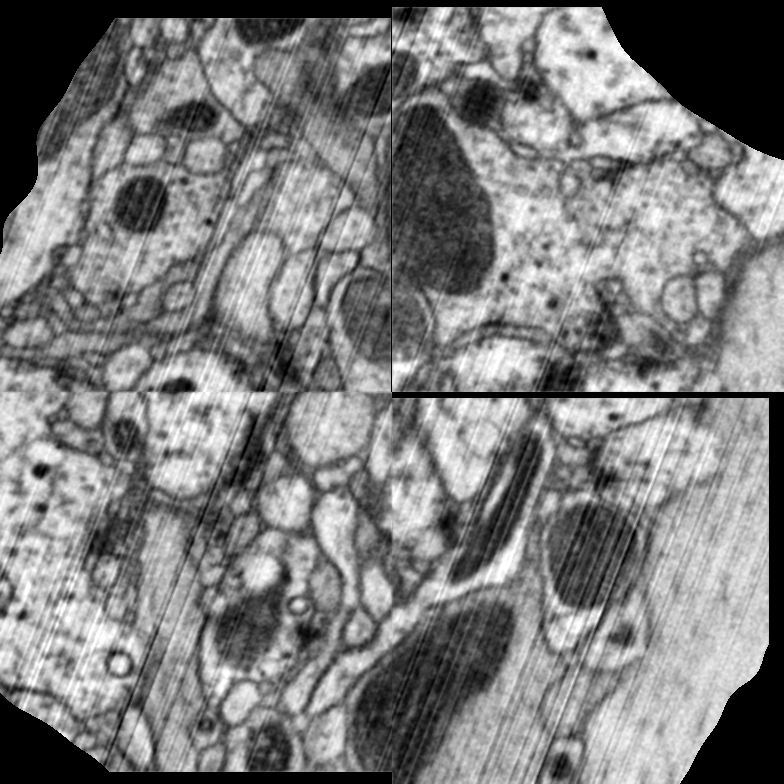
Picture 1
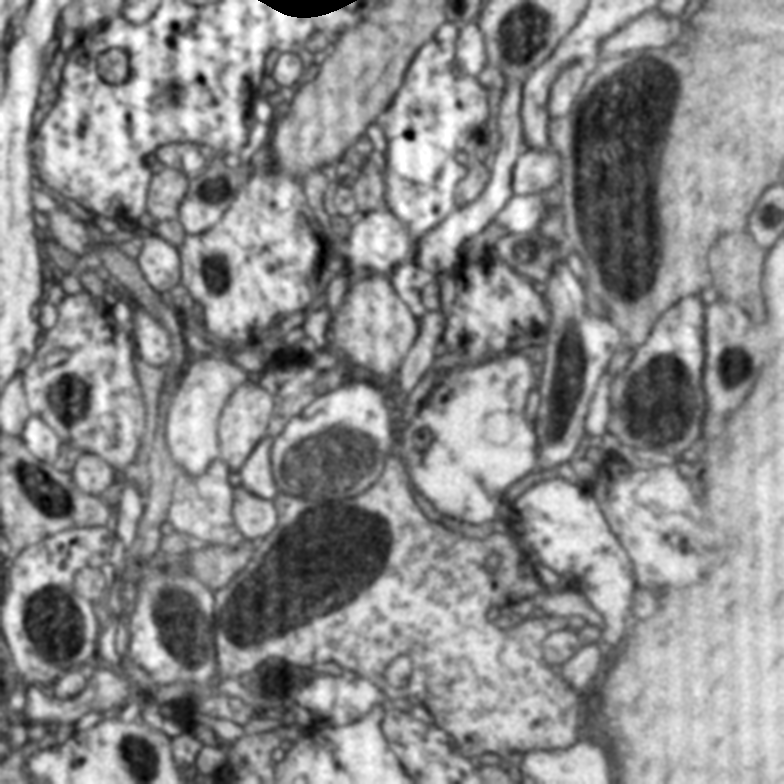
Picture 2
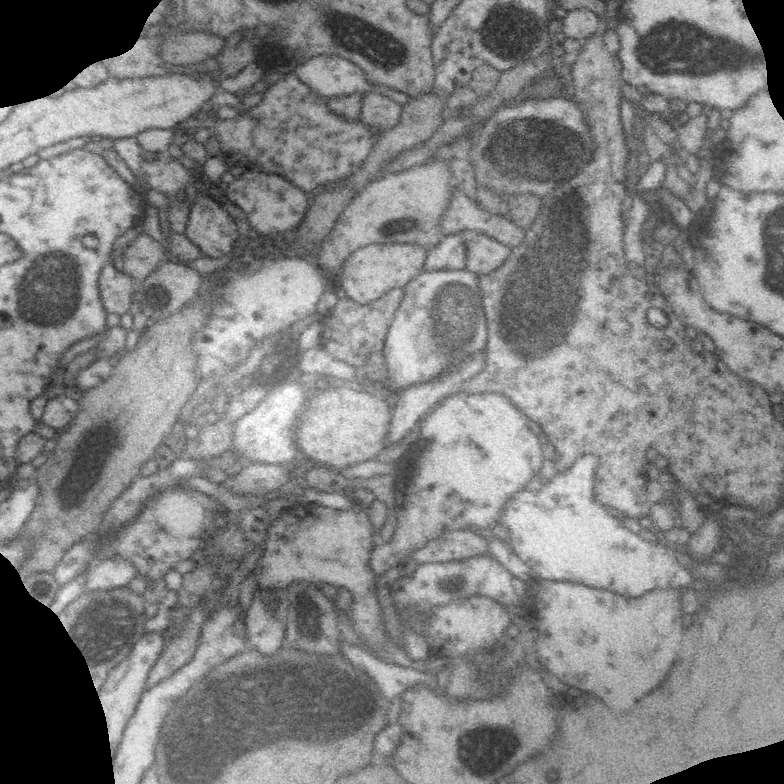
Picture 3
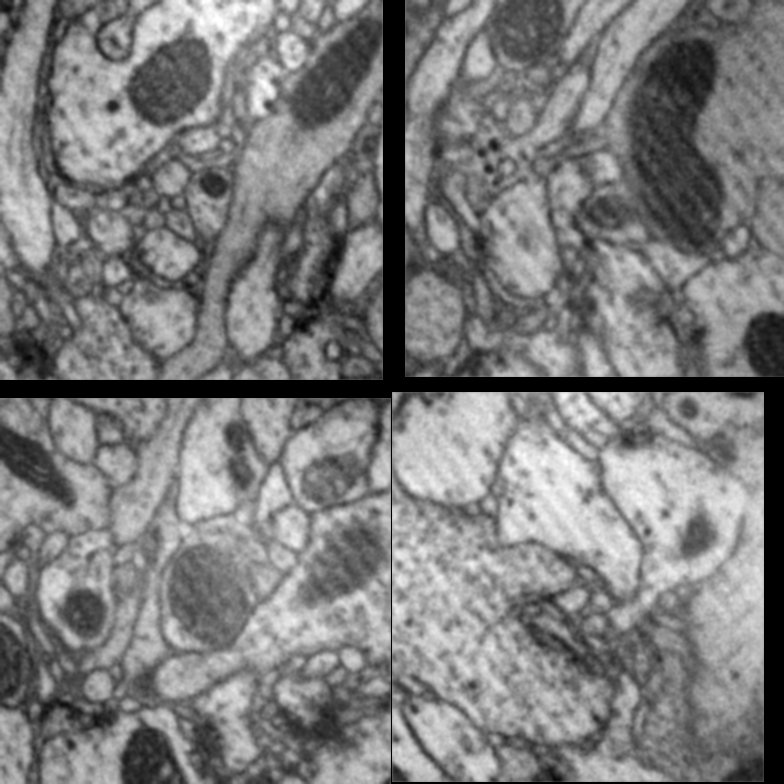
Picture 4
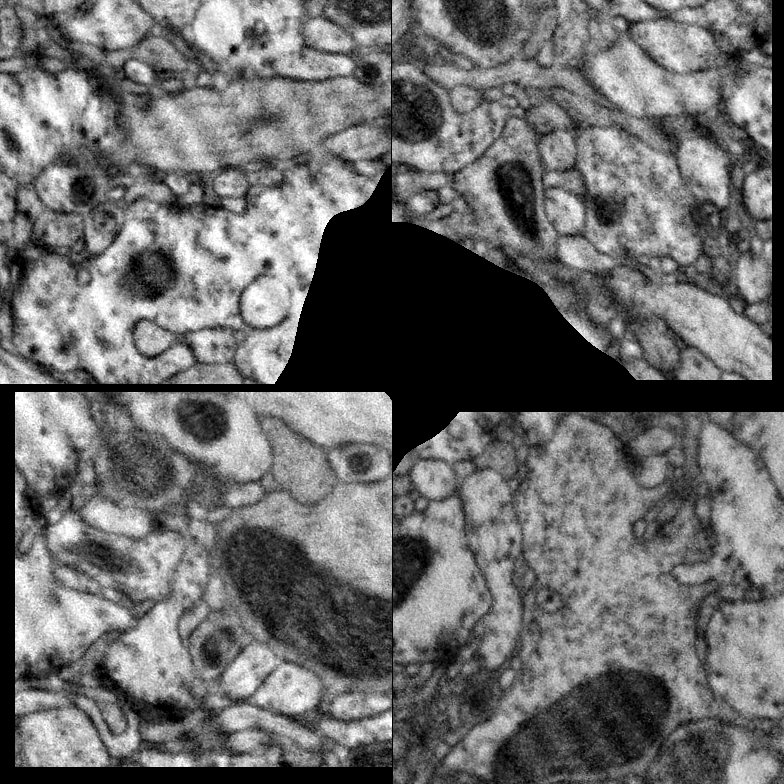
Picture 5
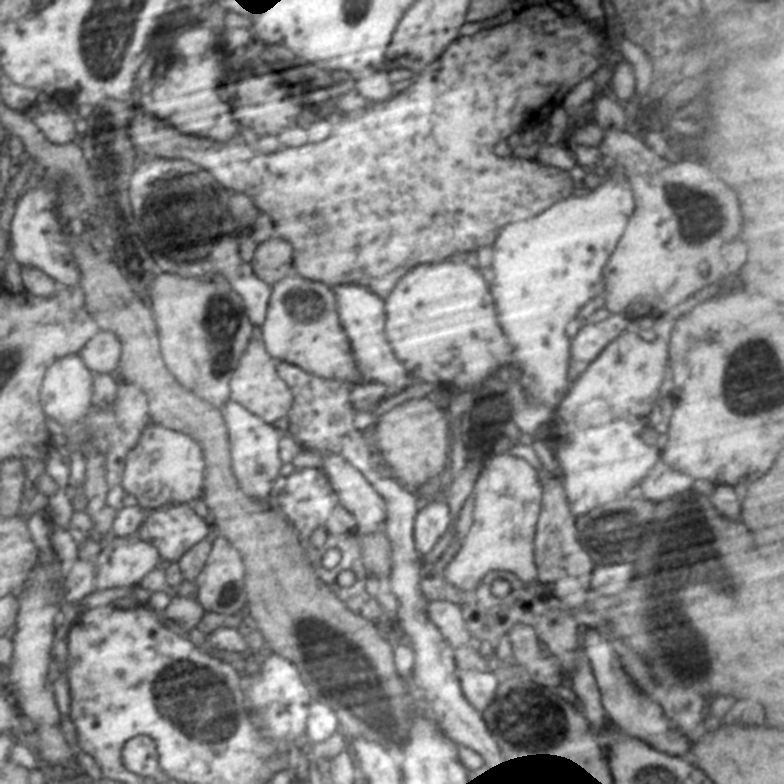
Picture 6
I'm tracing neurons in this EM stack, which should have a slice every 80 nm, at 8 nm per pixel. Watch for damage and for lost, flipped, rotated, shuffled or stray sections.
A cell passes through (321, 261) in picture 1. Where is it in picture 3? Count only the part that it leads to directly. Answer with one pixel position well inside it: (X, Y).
(449, 251)

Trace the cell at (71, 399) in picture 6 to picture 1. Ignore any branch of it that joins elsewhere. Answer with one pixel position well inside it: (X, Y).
(144, 148)

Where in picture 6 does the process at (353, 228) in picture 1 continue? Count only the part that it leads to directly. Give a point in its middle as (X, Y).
(271, 260)

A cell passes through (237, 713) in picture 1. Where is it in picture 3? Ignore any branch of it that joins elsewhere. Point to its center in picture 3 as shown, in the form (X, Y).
(114, 571)

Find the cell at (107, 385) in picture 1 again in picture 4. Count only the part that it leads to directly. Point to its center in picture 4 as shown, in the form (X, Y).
(160, 253)

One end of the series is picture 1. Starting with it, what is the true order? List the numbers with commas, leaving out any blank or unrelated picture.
1, 2, 5, 3, 4, 6

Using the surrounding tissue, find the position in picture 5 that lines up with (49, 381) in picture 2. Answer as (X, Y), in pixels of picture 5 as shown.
(613, 235)

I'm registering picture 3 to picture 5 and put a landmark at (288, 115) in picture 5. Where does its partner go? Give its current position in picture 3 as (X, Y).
(68, 500)

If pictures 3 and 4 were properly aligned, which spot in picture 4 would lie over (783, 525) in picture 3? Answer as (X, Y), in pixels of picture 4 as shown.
(619, 708)

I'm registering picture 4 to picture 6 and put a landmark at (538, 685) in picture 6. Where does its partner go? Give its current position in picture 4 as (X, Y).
(535, 65)

